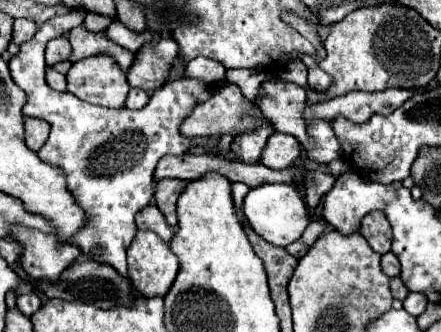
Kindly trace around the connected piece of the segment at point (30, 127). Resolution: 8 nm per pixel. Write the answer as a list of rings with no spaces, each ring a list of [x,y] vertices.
[[[26,118],[26,146],[32,150],[40,150],[48,140],[50,124],[38,118]]]

